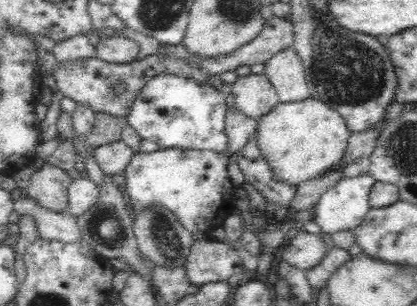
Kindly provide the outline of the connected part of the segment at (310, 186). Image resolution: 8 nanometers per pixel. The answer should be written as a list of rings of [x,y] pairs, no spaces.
[[[334,169],[315,179],[307,180],[297,187],[297,194],[289,201],[287,208],[300,210],[313,208],[319,197],[343,178],[341,170]]]

